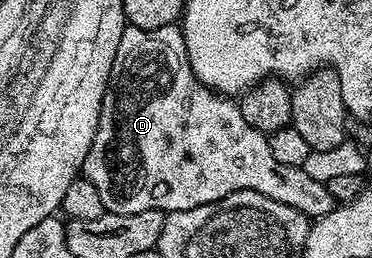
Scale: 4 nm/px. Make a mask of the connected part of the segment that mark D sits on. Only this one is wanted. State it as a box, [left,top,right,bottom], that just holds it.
[83,25,335,220]

